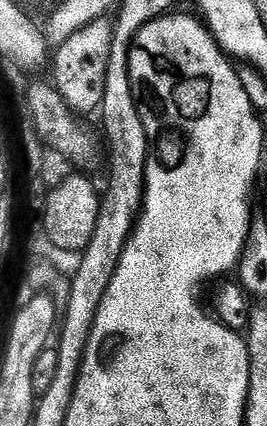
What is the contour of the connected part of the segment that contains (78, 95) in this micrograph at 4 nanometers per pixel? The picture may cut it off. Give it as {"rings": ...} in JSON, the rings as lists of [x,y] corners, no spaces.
{"rings":[[[108,20],[90,23],[78,31],[75,37],[55,47],[54,57],[50,62],[50,70],[53,70],[50,78],[68,107],[78,116],[92,114],[95,110],[97,113],[104,105],[106,68],[110,64],[113,29],[113,23]]]}

